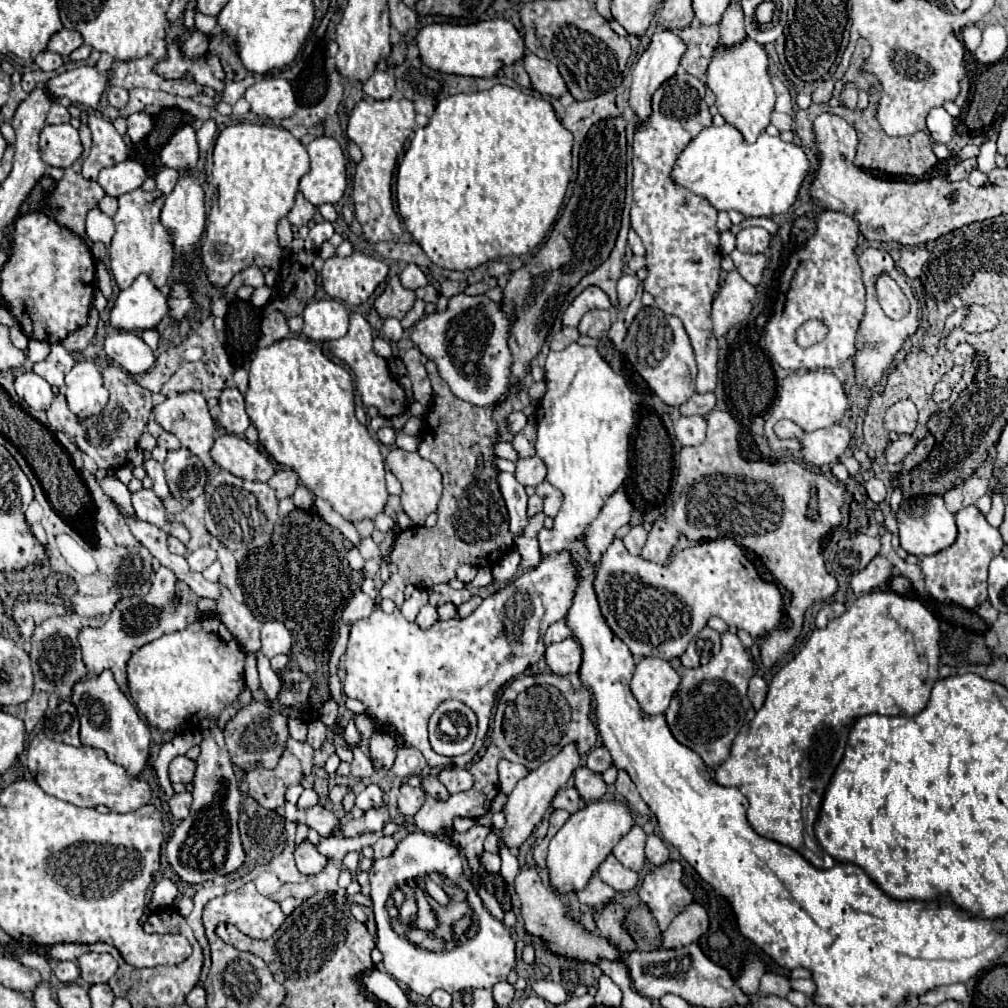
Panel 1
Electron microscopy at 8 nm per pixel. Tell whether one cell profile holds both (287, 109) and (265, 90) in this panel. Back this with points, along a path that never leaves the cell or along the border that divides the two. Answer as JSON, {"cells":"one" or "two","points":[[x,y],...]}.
{"cells":"one","points":[[273,109]]}

